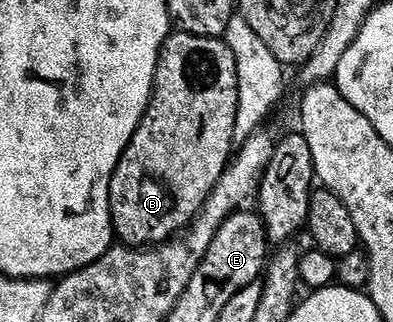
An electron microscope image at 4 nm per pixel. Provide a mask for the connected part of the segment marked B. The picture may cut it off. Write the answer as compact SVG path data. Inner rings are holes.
M174 30L161 47L153 78L153 95L145 116L139 121L135 137L131 137L111 177L109 208L113 233L124 246L144 249L165 243L193 222L234 154L233 134L238 109L239 73L235 53L231 53L224 38L208 39Z

